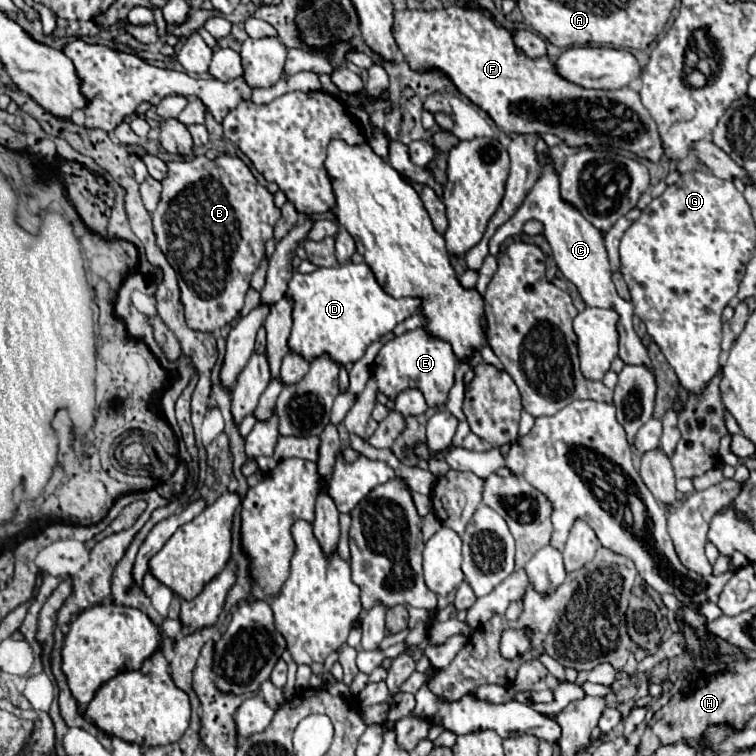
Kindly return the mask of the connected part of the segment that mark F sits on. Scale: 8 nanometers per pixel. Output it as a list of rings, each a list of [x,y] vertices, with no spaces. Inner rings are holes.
[[[448,6],[442,10],[394,10],[394,26],[392,26],[394,40],[412,70],[426,72],[426,70],[440,70],[444,72],[452,84],[464,94],[470,102],[480,106],[496,126],[506,134],[532,134],[542,136],[546,132],[556,134],[564,144],[578,148],[578,146],[614,146],[628,150],[640,158],[648,158],[650,162],[658,162],[662,158],[662,142],[658,140],[658,130],[646,108],[642,106],[640,94],[630,88],[620,90],[588,90],[564,80],[554,64],[544,56],[538,60],[530,60],[522,56],[514,46],[510,32],[504,28],[494,26],[492,20],[486,16],[460,8]]]

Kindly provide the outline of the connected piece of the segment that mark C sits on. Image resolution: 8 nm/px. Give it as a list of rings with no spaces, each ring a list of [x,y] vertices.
[[[546,164],[542,168],[542,174],[538,178],[538,182],[534,184],[534,188],[530,190],[530,194],[526,196],[526,200],[522,202],[522,206],[518,208],[518,212],[507,222],[502,224],[496,230],[496,234],[490,238],[490,254],[496,256],[500,244],[508,238],[508,236],[516,236],[522,232],[524,222],[528,220],[540,220],[544,224],[544,236],[552,248],[552,256],[560,268],[560,272],[564,274],[566,280],[570,280],[582,300],[586,302],[586,306],[600,306],[600,308],[612,308],[618,312],[618,336],[620,336],[620,360],[624,364],[634,364],[634,366],[648,366],[652,372],[652,362],[648,356],[648,348],[642,344],[642,338],[634,332],[632,328],[632,314],[634,314],[634,306],[632,302],[626,302],[624,298],[618,296],[614,282],[612,282],[612,272],[608,266],[608,254],[604,248],[604,238],[602,234],[570,204],[566,204],[560,198],[560,184],[558,184],[558,174],[554,172],[552,164]]]

